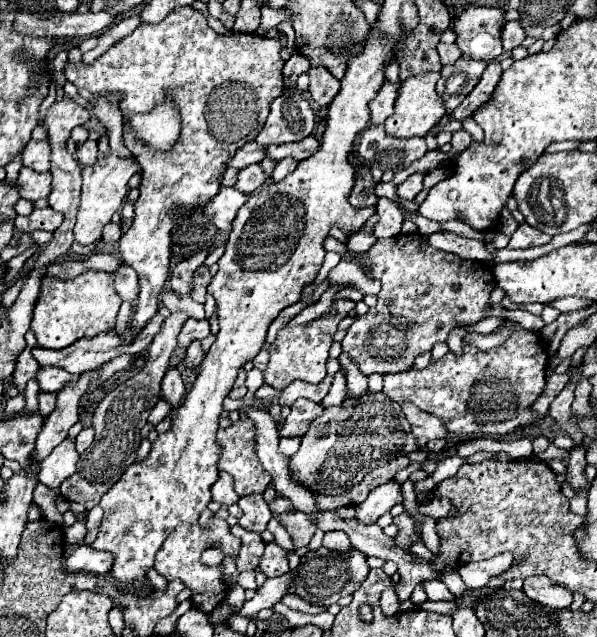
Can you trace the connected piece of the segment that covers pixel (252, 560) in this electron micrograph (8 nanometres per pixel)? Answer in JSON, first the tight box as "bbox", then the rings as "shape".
{"bbox":[232,524,264,570],"shape":[[[238,524],[232,526],[232,534],[238,536],[242,540],[242,548],[238,554],[238,570],[252,570],[258,566],[260,556],[264,552],[264,542],[260,538],[260,534],[256,532],[248,532],[244,528],[240,528]]]}

